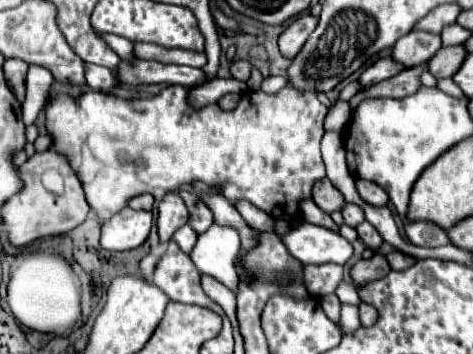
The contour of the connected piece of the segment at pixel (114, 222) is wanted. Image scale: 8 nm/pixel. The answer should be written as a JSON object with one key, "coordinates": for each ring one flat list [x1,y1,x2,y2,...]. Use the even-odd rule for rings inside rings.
{"coordinates":[[123,208,113,214,101,228,101,246,111,252,139,248,151,230,153,216,149,210]]}

